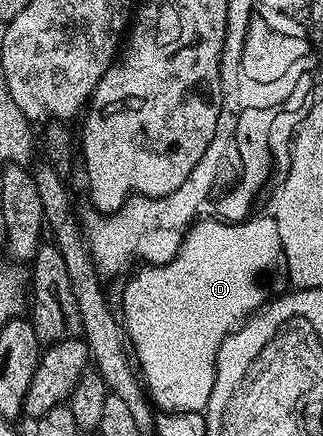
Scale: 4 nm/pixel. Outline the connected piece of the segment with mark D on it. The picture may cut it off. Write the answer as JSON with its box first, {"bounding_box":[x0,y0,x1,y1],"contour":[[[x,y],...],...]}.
{"bounding_box":[122,222,276,414],"contour":[[[253,222],[247,226],[196,226],[192,238],[188,238],[184,250],[180,250],[180,258],[176,258],[172,266],[164,266],[164,270],[144,270],[136,282],[123,283],[122,322],[126,327],[126,338],[134,351],[147,393],[157,407],[160,405],[161,411],[173,414],[203,411],[214,388],[218,348],[242,319],[264,305],[266,286],[262,272],[270,268],[276,250],[276,226],[272,222]]]}

